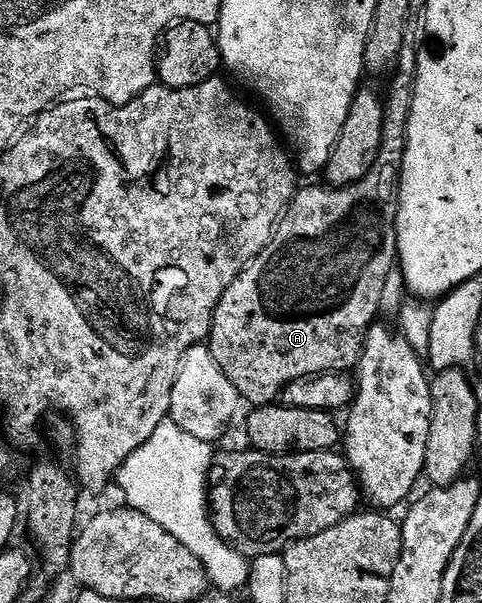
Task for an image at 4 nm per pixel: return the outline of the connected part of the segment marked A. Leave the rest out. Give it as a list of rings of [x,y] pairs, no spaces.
[[[411,93],[386,94],[383,102],[383,130],[381,131],[381,151],[377,155],[377,163],[357,183],[346,187],[324,187],[322,184],[311,185],[308,189],[300,188],[288,205],[287,210],[279,219],[275,227],[275,234],[271,236],[270,243],[247,264],[241,275],[221,295],[215,313],[211,316],[211,336],[209,348],[213,359],[225,371],[225,375],[238,389],[240,398],[253,407],[269,405],[276,402],[289,383],[299,381],[301,378],[316,377],[319,373],[343,373],[351,371],[359,364],[359,357],[363,353],[363,341],[372,325],[376,324],[379,308],[383,305],[383,292],[387,289],[387,280],[391,277],[391,268],[397,265],[397,250],[395,248],[395,220],[399,214],[399,176],[403,174],[403,156],[407,146],[407,128],[411,114]]]

